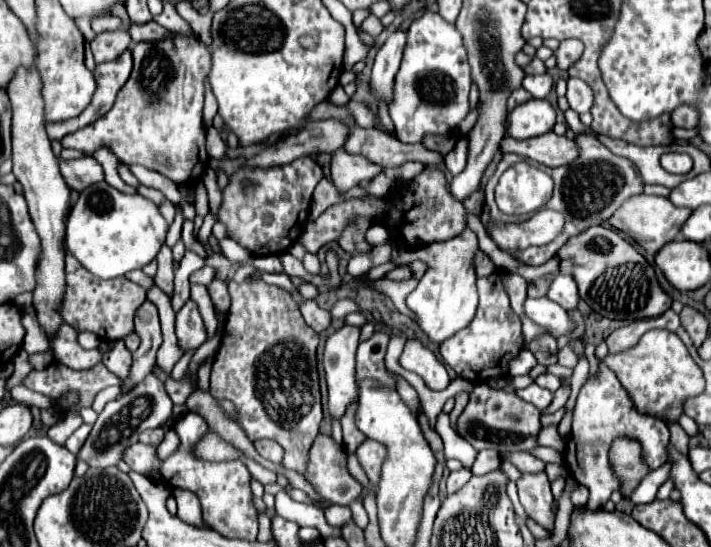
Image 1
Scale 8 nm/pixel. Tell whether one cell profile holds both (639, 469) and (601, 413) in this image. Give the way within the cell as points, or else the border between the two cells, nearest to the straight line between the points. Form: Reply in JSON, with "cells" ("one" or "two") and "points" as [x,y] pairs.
{"cells":"two","points":[[620,492],[621,480],[616,476],[616,473],[613,473],[610,466],[609,449],[616,438],[631,438],[640,441],[643,459],[652,470]]}

